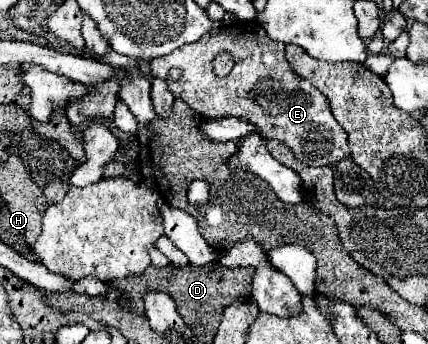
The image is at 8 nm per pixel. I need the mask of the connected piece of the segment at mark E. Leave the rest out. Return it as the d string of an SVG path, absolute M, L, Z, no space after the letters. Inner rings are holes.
M256 20L234 22L230 26L222 26L216 34L206 34L198 42L184 44L182 48L176 48L168 56L156 58L150 64L152 66L150 72L152 72L152 76L166 80L174 98L184 100L190 106L190 110L202 114L204 118L236 116L242 120L250 120L254 124L254 128L258 128L258 134L262 138L280 140L282 144L286 144L292 150L292 154L298 158L298 162L310 164L310 166L334 166L338 160L350 156L348 136L342 130L342 126L334 120L326 96L318 88L310 86L304 78L300 78L290 68L288 60L284 58L284 48L286 46L282 42L270 40L270 36L266 36L266 30L262 28L260 22L256 22ZM220 52L230 52L234 58L234 68L224 78L218 78L212 68L212 62Z

